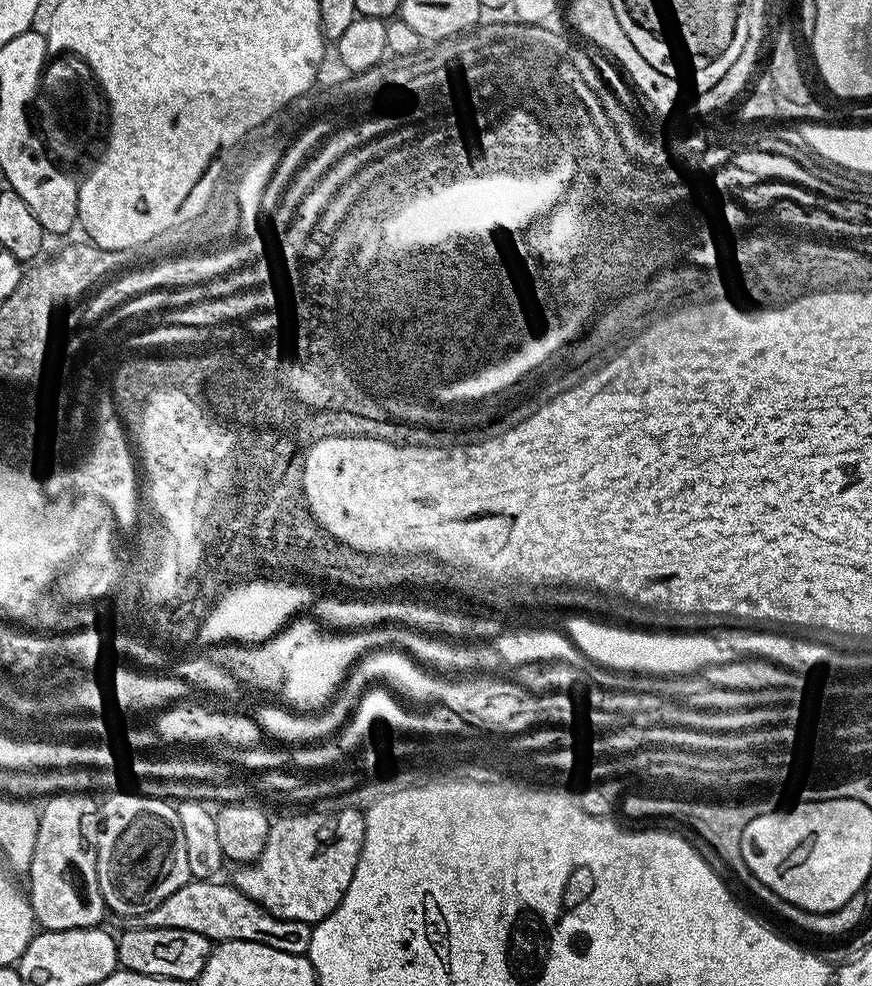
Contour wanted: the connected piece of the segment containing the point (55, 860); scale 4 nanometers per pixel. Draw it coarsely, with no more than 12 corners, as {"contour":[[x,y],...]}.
{"contour":[[91,795],[49,796],[26,874],[36,923],[103,925]]}

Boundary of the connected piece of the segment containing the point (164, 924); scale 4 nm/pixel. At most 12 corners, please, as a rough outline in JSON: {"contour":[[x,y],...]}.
{"contour":[[191,879],[127,927],[307,953],[313,925],[231,883]]}

